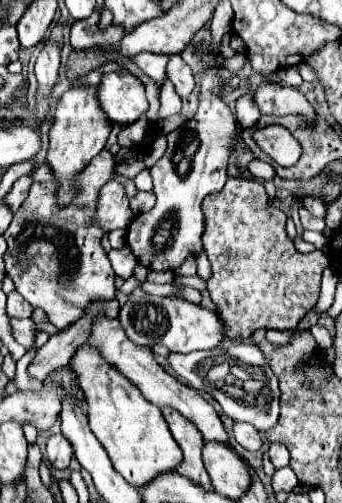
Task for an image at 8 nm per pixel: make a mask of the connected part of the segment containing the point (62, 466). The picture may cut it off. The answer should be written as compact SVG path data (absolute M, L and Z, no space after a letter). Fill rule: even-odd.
M61 433L53 435L47 443L49 469L51 471L67 471L71 457L73 457L73 447L69 445L69 441Z

